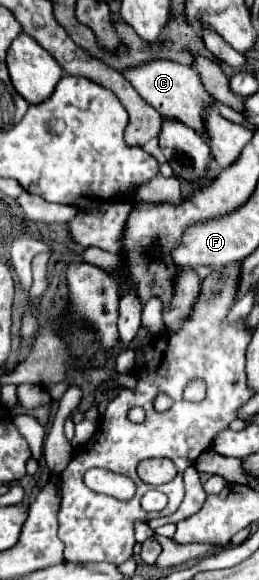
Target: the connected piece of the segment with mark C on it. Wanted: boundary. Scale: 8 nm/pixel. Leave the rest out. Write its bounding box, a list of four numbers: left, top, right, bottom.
[124,60,212,130]

